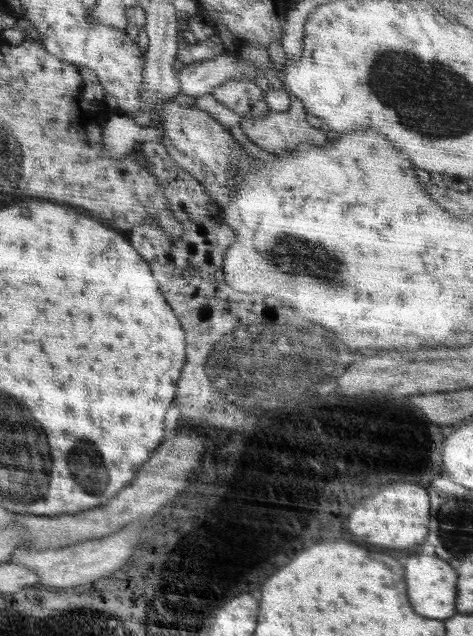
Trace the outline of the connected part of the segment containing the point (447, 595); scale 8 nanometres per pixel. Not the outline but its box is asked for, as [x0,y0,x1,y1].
[405,554,457,618]

